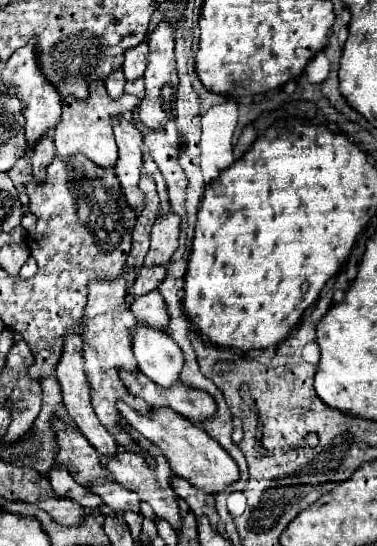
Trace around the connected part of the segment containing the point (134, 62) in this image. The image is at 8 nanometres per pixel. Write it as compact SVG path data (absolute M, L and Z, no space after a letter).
M142 42L134 48L128 48L126 52L126 60L122 64L124 68L124 74L126 74L126 80L136 80L136 78L142 78L144 74L144 66L148 64L148 44Z

